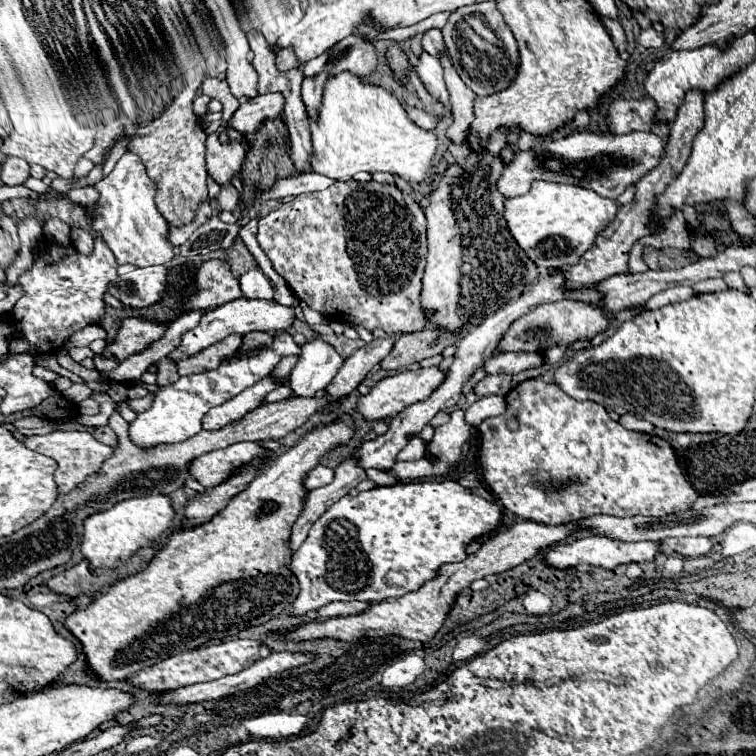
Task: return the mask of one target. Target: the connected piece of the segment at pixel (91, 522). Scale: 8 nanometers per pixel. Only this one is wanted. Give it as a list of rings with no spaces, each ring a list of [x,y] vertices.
[[[145,496],[119,502],[117,506],[93,514],[85,520],[85,532],[81,538],[81,554],[89,562],[91,572],[95,568],[121,568],[141,548],[155,544],[173,522],[173,508],[169,496]]]

